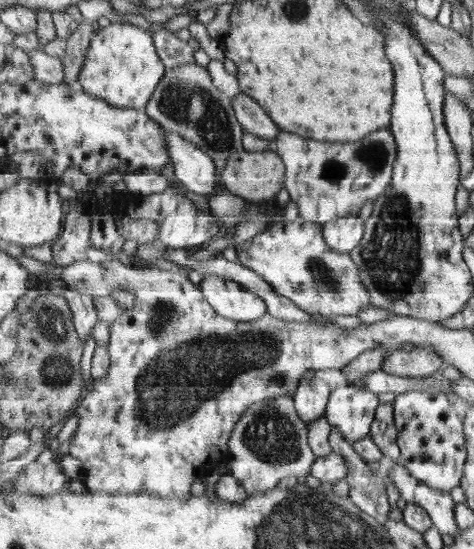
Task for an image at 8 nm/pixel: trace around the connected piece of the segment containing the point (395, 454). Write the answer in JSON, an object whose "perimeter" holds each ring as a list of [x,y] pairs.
{"perimeter":[[[394,401],[378,405],[374,422],[371,426],[371,437],[386,456],[394,463],[401,462],[401,448],[398,444],[398,431],[395,423]]]}

